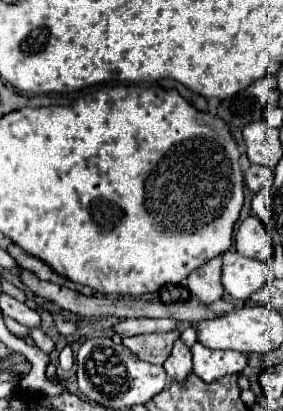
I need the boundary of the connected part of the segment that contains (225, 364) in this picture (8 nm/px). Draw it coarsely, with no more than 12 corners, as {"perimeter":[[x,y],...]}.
{"perimeter":[[200,343],[190,351],[194,373],[208,383],[242,373],[248,355],[212,351]]}

